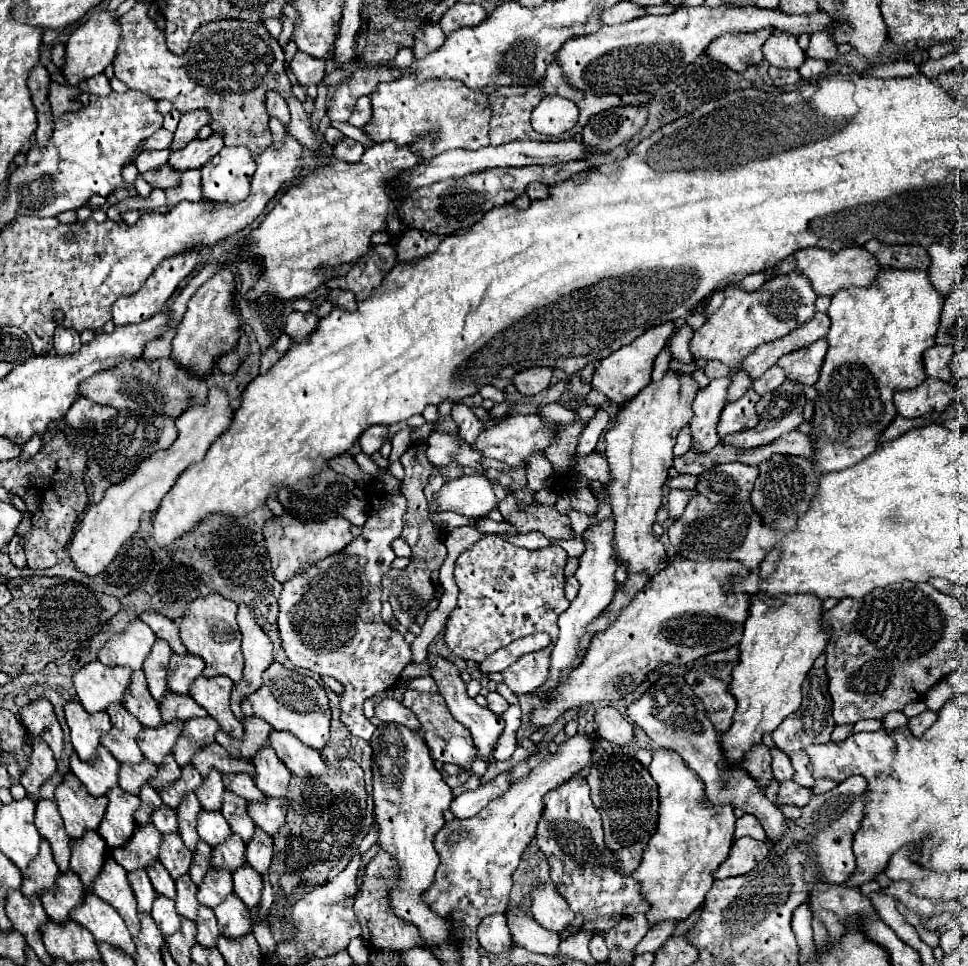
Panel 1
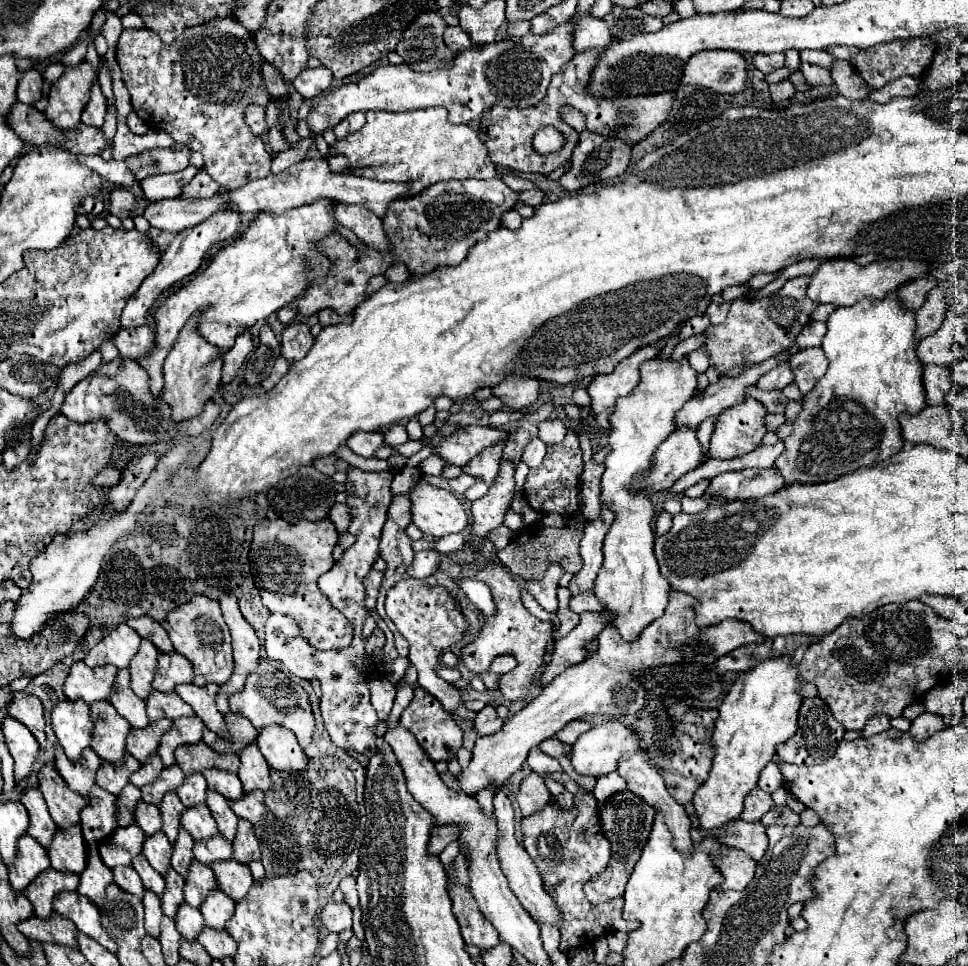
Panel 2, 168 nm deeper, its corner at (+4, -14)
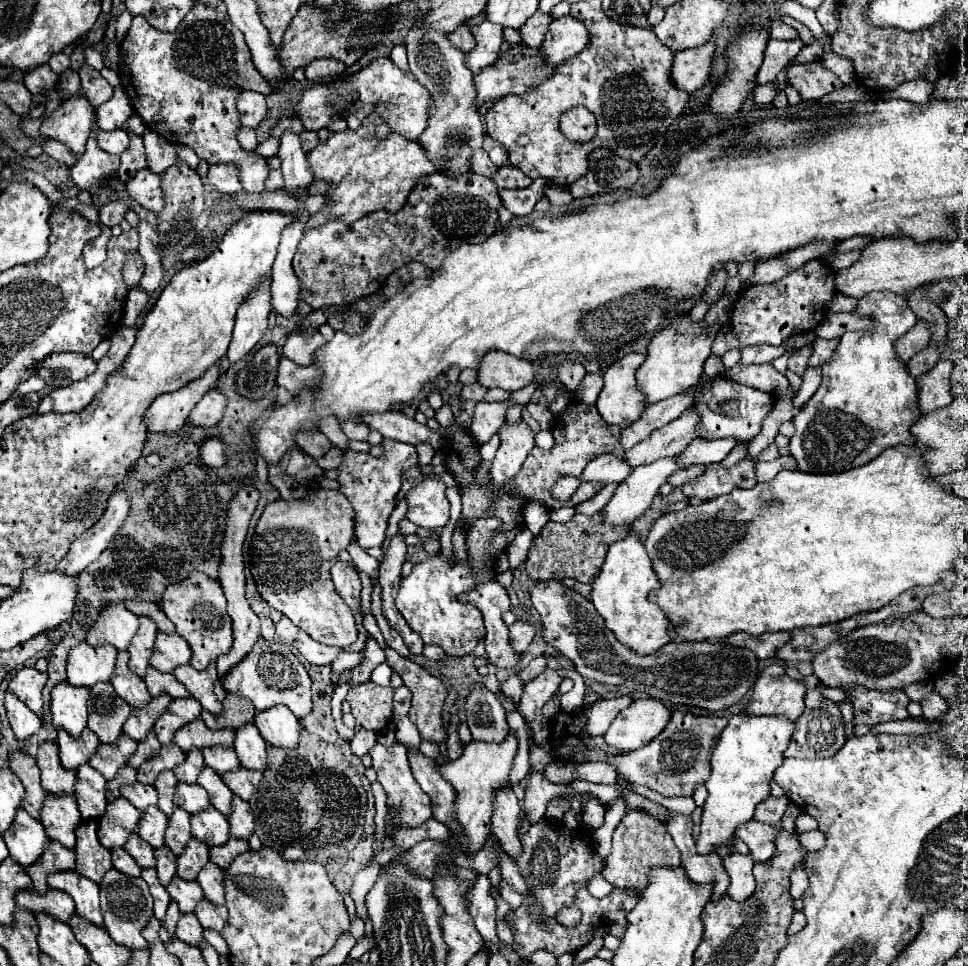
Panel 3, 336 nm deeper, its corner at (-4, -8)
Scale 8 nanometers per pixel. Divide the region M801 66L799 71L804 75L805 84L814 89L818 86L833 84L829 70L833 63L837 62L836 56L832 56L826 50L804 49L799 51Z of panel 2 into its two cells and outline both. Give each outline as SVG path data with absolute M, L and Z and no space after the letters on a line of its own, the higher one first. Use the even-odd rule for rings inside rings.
M804 49L799 51L799 56L801 63L815 64L821 68L826 68L826 70L830 70L833 63L837 62L836 56L832 56L832 54L826 52L826 50Z
M801 63L799 71L804 75L805 84L808 84L811 89L833 84L831 74L826 68L811 63Z

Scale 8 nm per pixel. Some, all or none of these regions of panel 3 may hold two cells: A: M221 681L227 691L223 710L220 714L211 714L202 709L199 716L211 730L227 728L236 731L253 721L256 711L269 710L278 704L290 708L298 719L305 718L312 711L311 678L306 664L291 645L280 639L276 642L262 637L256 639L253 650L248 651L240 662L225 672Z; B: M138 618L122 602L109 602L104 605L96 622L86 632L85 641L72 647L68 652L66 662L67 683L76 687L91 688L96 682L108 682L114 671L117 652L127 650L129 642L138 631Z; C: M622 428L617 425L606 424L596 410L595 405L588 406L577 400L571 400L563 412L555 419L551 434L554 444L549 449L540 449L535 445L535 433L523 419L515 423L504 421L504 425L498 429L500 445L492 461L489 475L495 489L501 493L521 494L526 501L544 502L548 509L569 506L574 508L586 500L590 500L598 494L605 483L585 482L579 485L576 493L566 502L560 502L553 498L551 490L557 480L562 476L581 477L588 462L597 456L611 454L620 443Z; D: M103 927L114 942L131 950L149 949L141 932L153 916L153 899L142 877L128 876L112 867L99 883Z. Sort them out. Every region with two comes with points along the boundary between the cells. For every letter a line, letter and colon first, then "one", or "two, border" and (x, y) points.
A: two, border (227, 692), (244, 695), (256, 710)
B: two, border (85, 640), (92, 645), (111, 643), (118, 650)
C: two, border (534, 444), (520, 464), (517, 472), (502, 485), (504, 491)
D: one

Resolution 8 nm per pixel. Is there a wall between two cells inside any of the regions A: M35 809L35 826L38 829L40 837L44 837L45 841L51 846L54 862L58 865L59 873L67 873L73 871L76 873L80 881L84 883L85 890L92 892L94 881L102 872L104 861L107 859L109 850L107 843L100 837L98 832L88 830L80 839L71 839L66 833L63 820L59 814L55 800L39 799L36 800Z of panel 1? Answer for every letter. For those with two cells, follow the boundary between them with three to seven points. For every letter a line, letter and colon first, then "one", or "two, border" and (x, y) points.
A: two, border (71, 839), (68, 842), (70, 850), (69, 870)

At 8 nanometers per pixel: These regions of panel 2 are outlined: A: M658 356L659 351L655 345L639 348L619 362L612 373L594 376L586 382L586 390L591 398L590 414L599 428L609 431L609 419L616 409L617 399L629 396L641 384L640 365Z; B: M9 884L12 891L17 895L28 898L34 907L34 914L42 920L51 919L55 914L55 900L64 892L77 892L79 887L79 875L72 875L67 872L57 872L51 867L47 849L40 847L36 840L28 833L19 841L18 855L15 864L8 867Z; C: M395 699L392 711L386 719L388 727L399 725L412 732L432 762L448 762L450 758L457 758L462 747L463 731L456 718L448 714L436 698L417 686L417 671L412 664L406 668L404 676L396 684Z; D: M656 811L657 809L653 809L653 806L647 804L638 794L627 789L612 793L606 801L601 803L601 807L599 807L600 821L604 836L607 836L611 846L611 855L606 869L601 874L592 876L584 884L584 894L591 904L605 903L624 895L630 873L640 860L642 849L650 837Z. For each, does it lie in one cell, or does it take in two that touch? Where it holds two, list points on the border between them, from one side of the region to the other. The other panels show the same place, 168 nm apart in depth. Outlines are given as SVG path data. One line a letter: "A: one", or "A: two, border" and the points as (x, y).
A: one
B: two, border (51, 867), (40, 874), (26, 888), (23, 894)
C: two, border (416, 685), (412, 699), (400, 713), (398, 718), (399, 724)
D: one

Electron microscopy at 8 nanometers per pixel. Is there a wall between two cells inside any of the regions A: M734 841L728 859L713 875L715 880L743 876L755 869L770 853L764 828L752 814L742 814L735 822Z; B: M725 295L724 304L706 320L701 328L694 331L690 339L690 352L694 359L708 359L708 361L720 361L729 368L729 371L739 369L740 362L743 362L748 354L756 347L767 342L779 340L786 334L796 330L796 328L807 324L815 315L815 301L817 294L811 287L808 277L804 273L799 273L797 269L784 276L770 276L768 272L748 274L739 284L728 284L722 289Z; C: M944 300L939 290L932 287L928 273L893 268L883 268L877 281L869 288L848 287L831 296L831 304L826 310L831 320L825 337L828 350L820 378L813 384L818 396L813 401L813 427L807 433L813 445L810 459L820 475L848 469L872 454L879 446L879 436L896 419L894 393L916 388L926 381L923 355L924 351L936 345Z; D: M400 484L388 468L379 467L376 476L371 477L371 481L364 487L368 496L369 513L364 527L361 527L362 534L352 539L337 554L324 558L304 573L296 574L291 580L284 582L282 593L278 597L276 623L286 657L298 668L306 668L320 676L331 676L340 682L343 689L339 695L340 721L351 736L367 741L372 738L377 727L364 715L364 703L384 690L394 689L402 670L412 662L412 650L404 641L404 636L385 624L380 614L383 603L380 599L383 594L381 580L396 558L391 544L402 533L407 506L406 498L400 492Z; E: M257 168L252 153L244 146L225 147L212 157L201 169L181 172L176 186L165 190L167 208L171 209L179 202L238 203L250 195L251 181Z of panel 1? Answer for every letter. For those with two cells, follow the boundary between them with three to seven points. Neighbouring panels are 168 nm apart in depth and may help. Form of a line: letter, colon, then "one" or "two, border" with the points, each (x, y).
A: two, border (735, 839), (741, 836), (749, 836), (766, 841)
B: two, border (768, 276), (753, 291), (747, 291), (737, 284)
C: one
D: one
E: two, border (200, 169), (200, 184), (201, 199)

